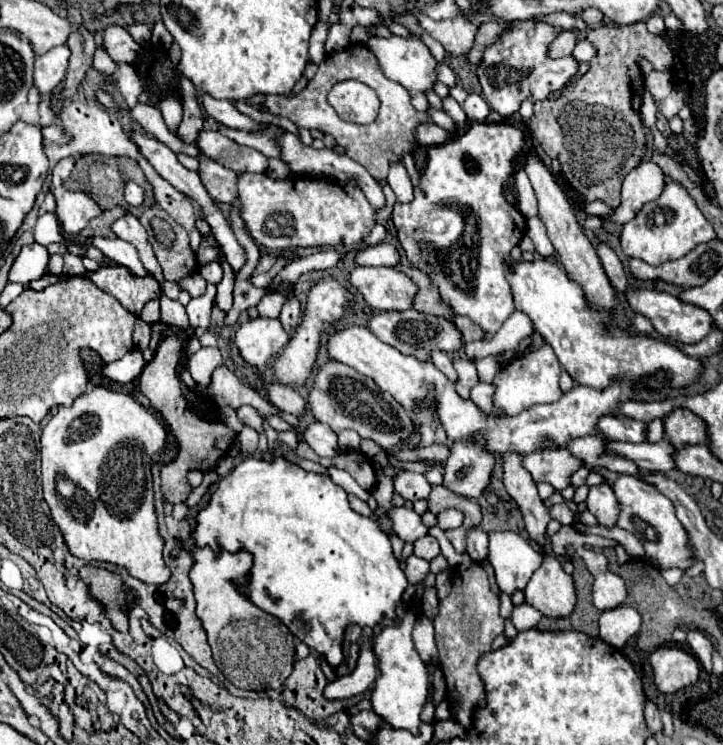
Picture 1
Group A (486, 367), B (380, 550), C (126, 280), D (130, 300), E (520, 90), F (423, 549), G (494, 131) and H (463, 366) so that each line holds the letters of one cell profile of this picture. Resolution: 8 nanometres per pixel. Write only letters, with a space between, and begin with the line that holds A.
A
B
C D
E
F
G
H

